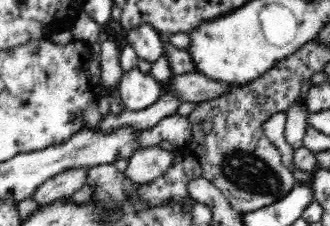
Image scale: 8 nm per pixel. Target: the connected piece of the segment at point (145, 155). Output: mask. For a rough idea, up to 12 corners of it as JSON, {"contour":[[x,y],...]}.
{"contour":[[159,145],[136,151],[124,176],[143,183],[177,162],[178,148]]}

